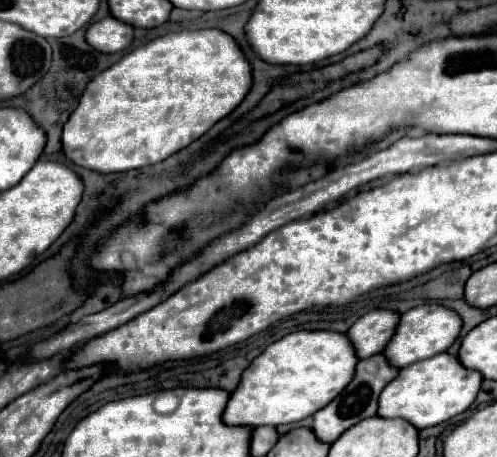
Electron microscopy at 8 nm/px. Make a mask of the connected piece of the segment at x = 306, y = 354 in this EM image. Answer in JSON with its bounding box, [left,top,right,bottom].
[224,331,358,425]

